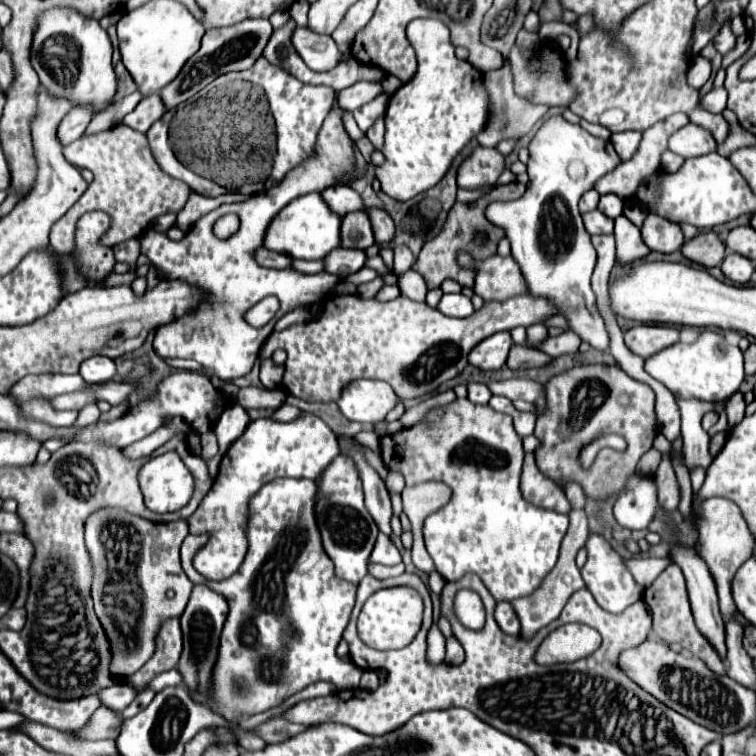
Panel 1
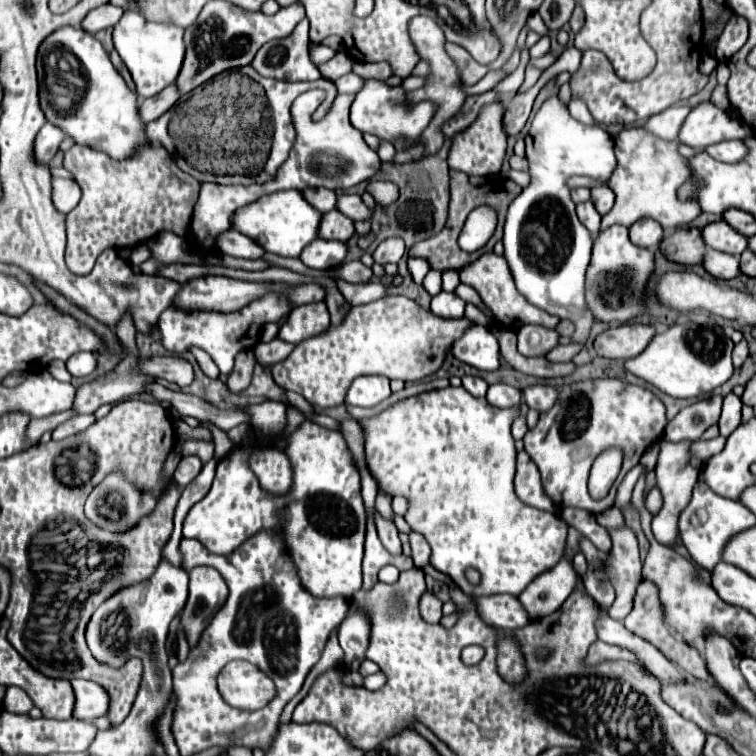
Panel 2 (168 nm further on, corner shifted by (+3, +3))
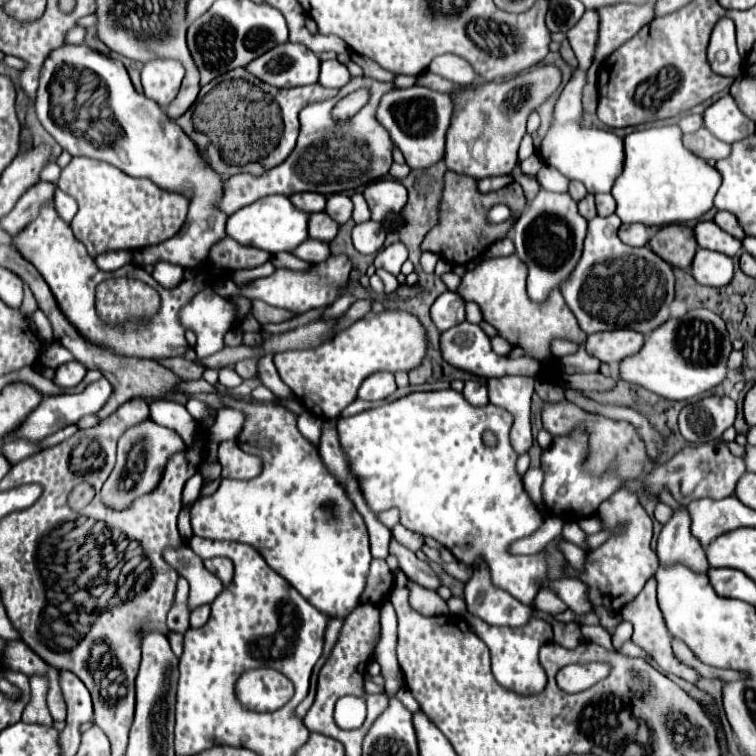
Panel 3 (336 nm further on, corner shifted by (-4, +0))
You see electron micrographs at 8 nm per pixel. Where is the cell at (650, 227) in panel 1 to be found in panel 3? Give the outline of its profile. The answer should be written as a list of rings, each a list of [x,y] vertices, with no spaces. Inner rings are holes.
[[[633,223],[633,225],[621,225],[619,229],[619,237],[623,243],[631,245],[631,247],[645,247],[649,243],[651,231],[649,227],[641,225],[641,223]]]

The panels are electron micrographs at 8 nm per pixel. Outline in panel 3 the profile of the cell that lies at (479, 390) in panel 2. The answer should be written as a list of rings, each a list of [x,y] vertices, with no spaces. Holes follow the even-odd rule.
[[[465,381],[465,389],[463,389],[463,395],[465,399],[475,405],[475,407],[481,407],[481,405],[487,405],[489,403],[489,393],[487,393],[487,387],[479,381]]]

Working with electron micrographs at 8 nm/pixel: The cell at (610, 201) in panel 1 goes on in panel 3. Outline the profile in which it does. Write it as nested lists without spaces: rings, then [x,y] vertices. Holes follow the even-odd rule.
[[[597,193],[595,201],[597,201],[597,215],[599,217],[609,217],[615,213],[615,199],[611,193]]]

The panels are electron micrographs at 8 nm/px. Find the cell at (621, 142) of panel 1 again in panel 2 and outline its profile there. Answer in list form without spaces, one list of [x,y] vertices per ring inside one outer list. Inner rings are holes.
[[[636,126],[636,128],[624,128],[618,136],[616,136],[616,168],[614,174],[608,178],[608,186],[610,190],[616,194],[616,202],[614,208],[602,218],[602,230],[606,230],[606,226],[612,224],[624,224],[624,226],[632,226],[636,220],[640,218],[652,218],[656,220],[666,232],[674,232],[680,226],[692,222],[698,214],[700,214],[700,204],[694,202],[694,198],[686,198],[680,200],[678,198],[678,190],[690,182],[690,156],[696,156],[698,150],[682,144],[680,152],[686,156],[682,156],[678,152],[680,142],[668,142],[662,140],[654,134],[650,134],[644,126]]]

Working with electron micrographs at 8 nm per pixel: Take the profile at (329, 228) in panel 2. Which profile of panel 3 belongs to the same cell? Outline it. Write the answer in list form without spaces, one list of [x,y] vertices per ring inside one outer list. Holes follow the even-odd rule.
[[[313,213],[309,217],[309,237],[331,243],[339,233],[337,221],[333,221],[327,213]]]

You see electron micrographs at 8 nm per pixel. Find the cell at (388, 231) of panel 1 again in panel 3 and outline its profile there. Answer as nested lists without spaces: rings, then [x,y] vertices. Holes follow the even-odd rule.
[[[335,193],[327,197],[327,209],[325,209],[337,223],[347,223],[353,215],[353,201],[345,193]]]

